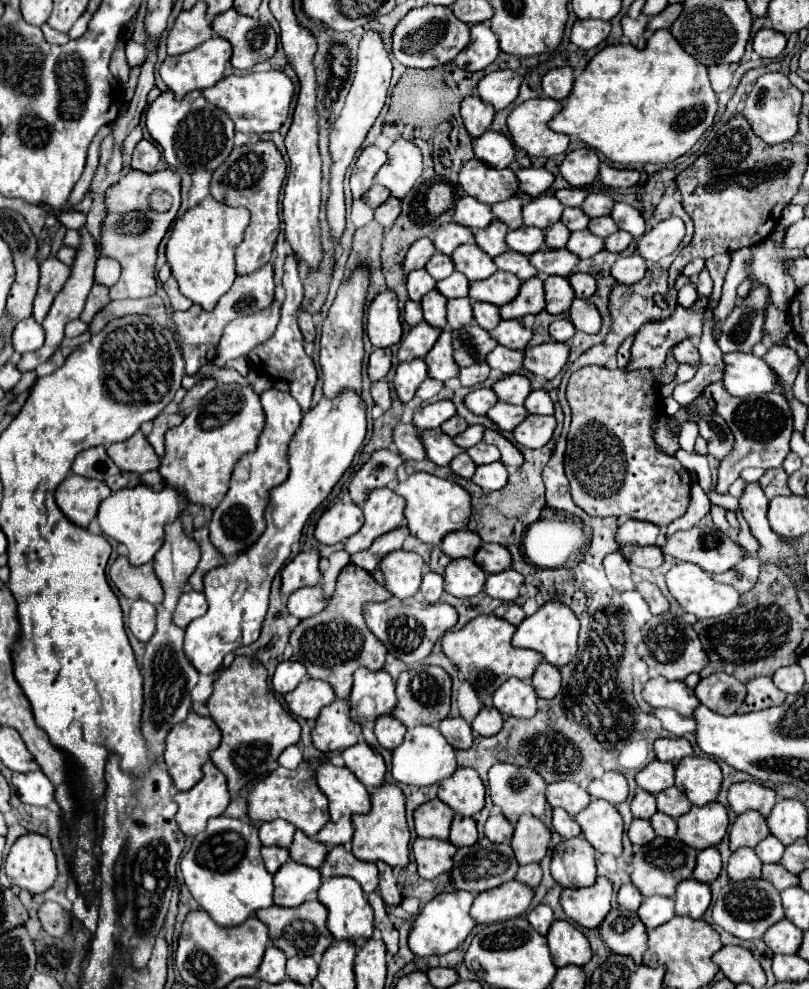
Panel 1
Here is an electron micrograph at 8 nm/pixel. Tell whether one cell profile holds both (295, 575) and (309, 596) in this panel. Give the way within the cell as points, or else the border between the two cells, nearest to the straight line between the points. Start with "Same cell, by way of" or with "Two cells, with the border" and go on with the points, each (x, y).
Two cells, with the border (287, 602), (287, 600), (290, 598), (290, 595), (292, 595), (294, 591), (300, 590), (304, 587), (320, 586)

